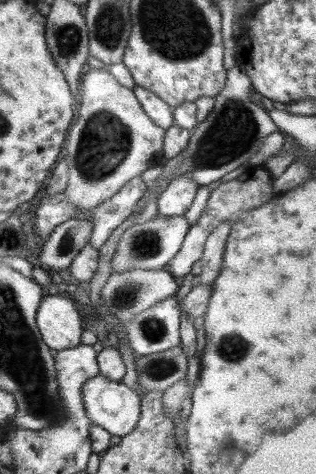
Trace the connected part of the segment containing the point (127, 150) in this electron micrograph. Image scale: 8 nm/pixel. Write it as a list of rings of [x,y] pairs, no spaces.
[[[107,67],[98,68],[95,70],[94,68],[86,68],[85,73],[82,75],[82,86],[81,86],[81,103],[79,106],[79,119],[75,124],[71,125],[69,128],[69,135],[67,136],[64,148],[65,148],[65,157],[64,160],[67,162],[68,168],[68,183],[66,189],[64,190],[64,195],[67,197],[67,200],[78,210],[76,214],[76,218],[79,220],[90,220],[89,217],[86,217],[86,212],[88,210],[93,210],[96,206],[99,206],[102,202],[109,200],[114,194],[117,194],[117,191],[124,185],[127,184],[132,178],[136,176],[140,176],[147,170],[147,168],[151,168],[153,166],[158,166],[163,162],[163,154],[162,148],[164,145],[164,136],[166,133],[166,129],[157,126],[148,116],[145,114],[141,103],[137,100],[137,97],[134,95],[134,92],[122,86],[116,79],[111,75],[109,69]]]

